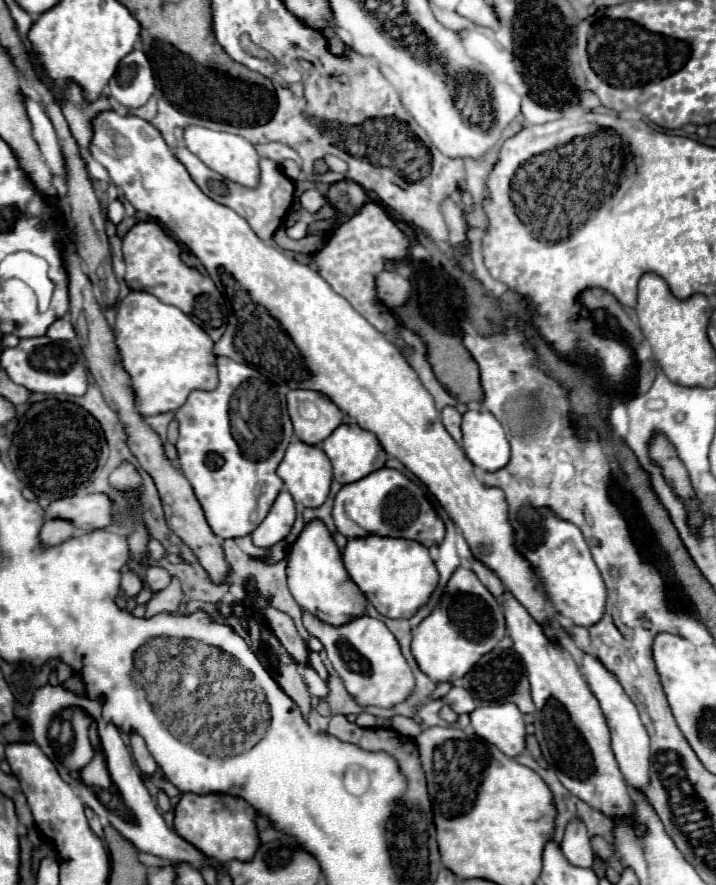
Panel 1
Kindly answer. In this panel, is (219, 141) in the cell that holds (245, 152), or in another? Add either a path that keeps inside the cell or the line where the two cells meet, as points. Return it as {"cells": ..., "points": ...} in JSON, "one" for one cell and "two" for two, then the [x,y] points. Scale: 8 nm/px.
{"cells":"one","points":[[229,139]]}

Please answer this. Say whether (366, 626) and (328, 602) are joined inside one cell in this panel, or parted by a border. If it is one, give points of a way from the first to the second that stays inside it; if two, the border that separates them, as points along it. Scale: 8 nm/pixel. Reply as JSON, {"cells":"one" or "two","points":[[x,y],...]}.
{"cells":"two","points":[[302,610],[309,611],[309,613],[321,618],[325,623],[336,626],[343,625],[343,623],[347,623],[351,619],[356,619],[366,614]]}

